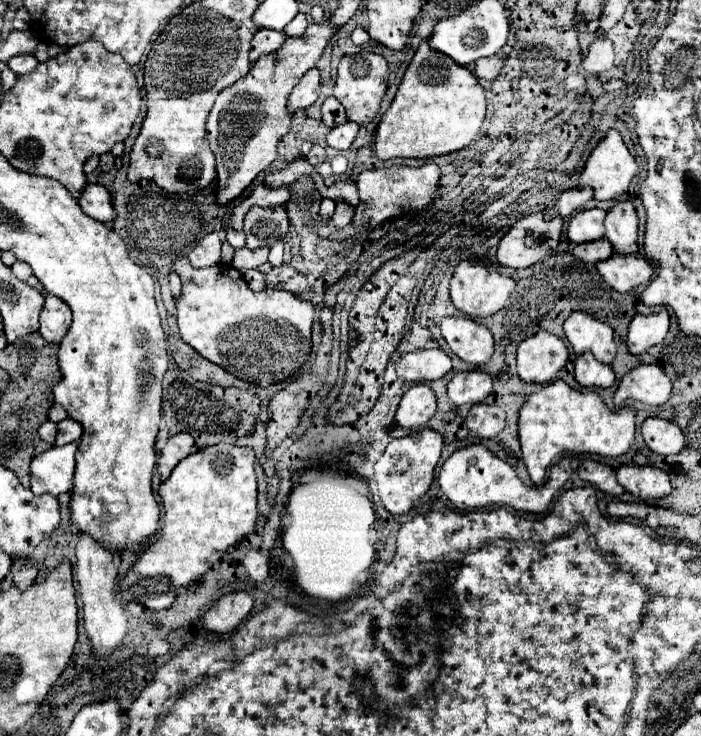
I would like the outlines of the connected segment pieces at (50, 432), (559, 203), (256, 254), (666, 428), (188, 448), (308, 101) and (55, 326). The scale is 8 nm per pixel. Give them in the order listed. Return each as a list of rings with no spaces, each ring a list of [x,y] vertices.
[[[46,420],[46,422],[40,426],[38,434],[40,434],[40,438],[42,438],[44,442],[48,442],[48,444],[52,446],[52,444],[54,444],[54,438],[56,438],[56,424],[50,422],[50,420]]]
[[[588,186],[564,190],[554,204],[554,212],[560,214],[560,216],[570,216],[578,208],[582,208],[590,198],[592,198],[592,188],[588,188]]]
[[[240,248],[240,250],[236,250],[236,254],[234,254],[232,266],[244,274],[246,270],[258,268],[258,266],[264,264],[264,262],[268,262],[268,248],[258,248],[258,250]]]
[[[646,418],[642,424],[642,436],[646,446],[662,456],[678,454],[684,446],[684,434],[672,420]]]
[[[180,432],[176,436],[170,436],[166,446],[162,448],[160,456],[158,456],[158,472],[160,478],[166,480],[170,476],[170,472],[174,470],[174,466],[184,460],[188,454],[192,454],[194,450],[194,440],[188,432]]]
[[[312,68],[304,74],[304,78],[296,84],[292,94],[288,96],[288,110],[294,114],[300,108],[312,106],[318,98],[318,86],[320,86],[320,72]]]
[[[46,294],[46,304],[44,310],[40,312],[40,330],[38,330],[40,336],[46,342],[62,342],[62,336],[66,336],[70,324],[72,324],[70,308],[56,296]]]

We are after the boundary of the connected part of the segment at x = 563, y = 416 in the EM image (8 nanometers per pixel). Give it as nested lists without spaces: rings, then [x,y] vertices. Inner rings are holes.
[[[554,380],[542,390],[530,394],[520,408],[518,434],[522,458],[536,486],[544,482],[548,466],[566,452],[622,456],[634,442],[634,408],[624,406],[610,410],[596,392],[580,392],[570,388],[564,380]]]

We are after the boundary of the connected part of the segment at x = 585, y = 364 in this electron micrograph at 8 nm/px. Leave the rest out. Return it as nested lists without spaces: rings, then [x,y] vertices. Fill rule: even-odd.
[[[584,352],[574,362],[576,382],[584,388],[610,388],[614,384],[614,372],[608,364],[600,364],[590,352]]]

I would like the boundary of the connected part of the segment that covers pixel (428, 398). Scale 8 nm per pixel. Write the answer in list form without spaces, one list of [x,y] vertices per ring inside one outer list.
[[[428,384],[412,386],[400,400],[396,422],[402,428],[422,428],[436,412],[436,396]]]

